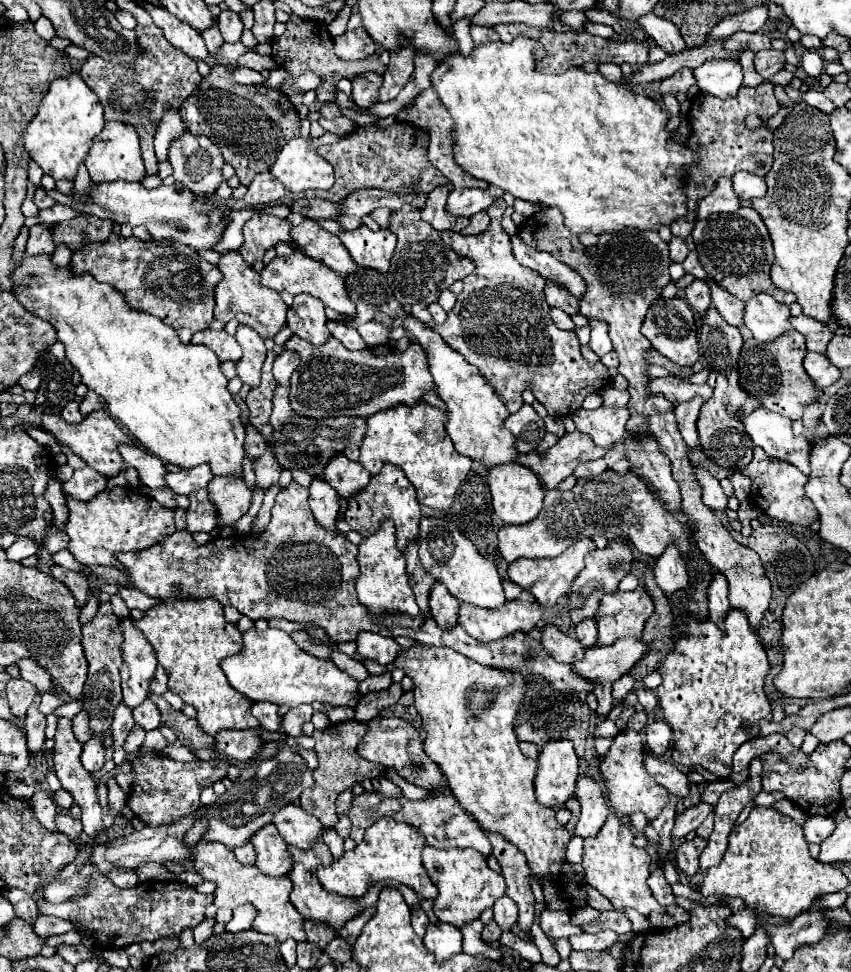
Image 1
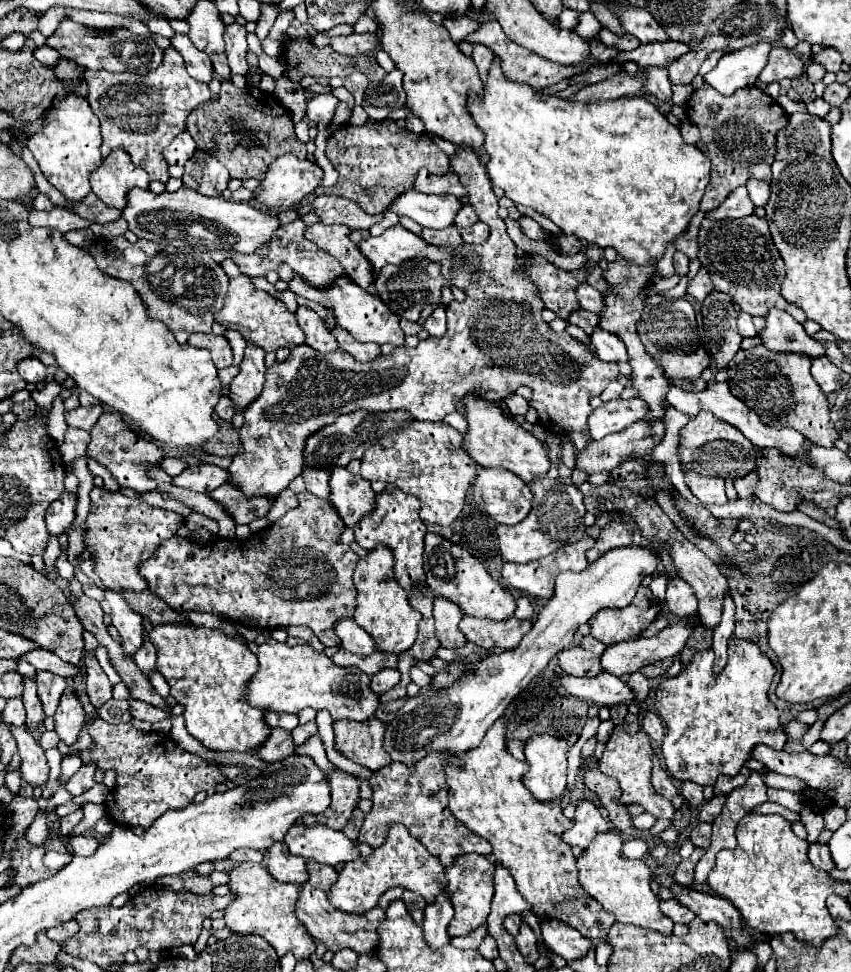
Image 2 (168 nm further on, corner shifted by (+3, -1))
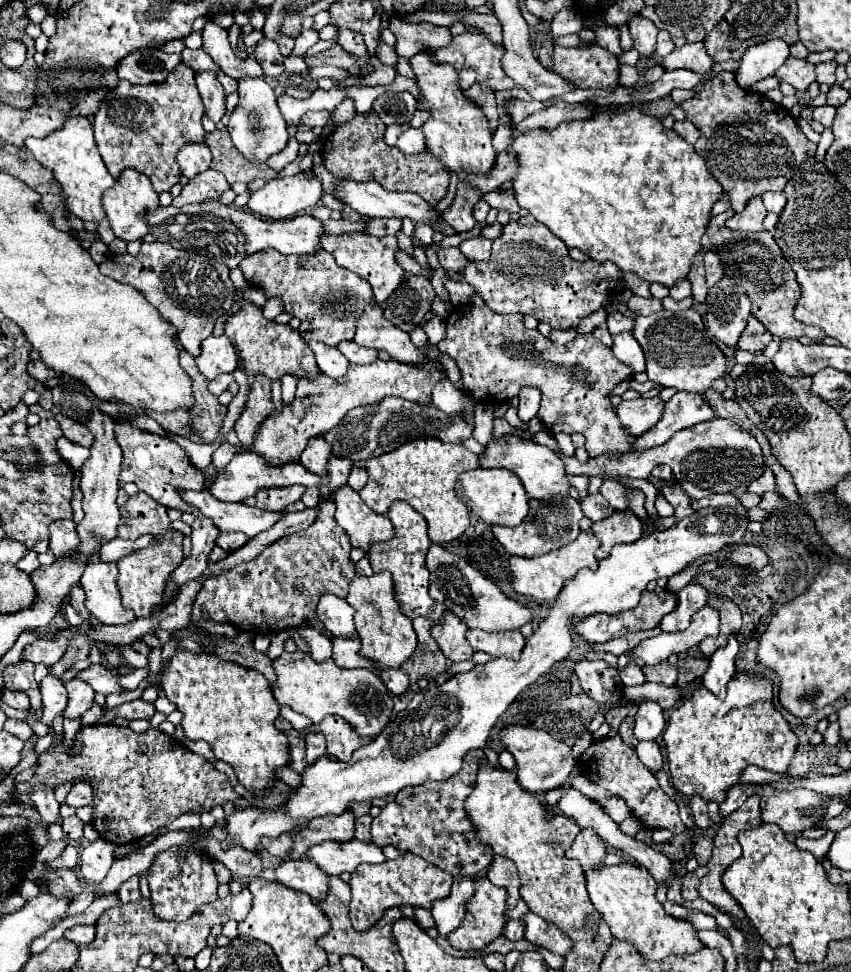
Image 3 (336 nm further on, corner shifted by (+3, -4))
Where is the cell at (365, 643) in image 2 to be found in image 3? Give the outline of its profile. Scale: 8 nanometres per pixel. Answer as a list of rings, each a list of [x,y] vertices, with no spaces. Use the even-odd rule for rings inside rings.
[[[323,595],[317,605],[317,615],[333,637],[355,639],[357,631],[353,625],[355,609],[337,595]]]

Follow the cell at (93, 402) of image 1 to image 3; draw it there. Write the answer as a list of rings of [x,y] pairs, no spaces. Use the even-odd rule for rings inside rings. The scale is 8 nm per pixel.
[[[57,413],[55,419],[59,421],[59,427],[61,427],[63,435],[65,435],[69,441],[73,441],[73,443],[77,443],[77,445],[81,445],[81,447],[91,447],[91,445],[93,445],[95,437],[93,437],[93,433],[89,431],[87,425],[81,425],[79,421],[73,421],[73,419],[69,419],[69,417],[63,417],[61,413]]]

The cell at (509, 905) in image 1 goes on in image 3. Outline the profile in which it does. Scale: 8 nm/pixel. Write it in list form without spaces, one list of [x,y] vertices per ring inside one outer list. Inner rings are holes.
[[[511,919],[503,931],[503,935],[509,939],[509,941],[517,941],[521,939],[525,933],[525,923],[521,923],[521,919]]]

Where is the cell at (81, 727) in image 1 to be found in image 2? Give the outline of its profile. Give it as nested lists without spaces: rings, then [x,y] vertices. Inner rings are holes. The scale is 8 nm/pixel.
[[[101,718],[89,726],[89,732],[93,736],[95,746],[91,750],[83,750],[83,762],[85,764],[93,762],[93,764],[97,764],[97,768],[115,770],[115,774],[117,774],[115,788],[109,792],[107,802],[105,802],[107,818],[117,826],[149,828],[167,810],[181,810],[183,806],[189,806],[197,792],[209,792],[217,784],[227,782],[227,778],[221,774],[221,770],[215,764],[209,764],[203,758],[179,748],[169,734],[141,732],[133,724],[109,724]]]

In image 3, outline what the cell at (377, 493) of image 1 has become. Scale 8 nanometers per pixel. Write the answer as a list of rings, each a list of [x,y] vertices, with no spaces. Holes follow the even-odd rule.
[[[395,501],[389,511],[387,517],[393,521],[395,527],[395,535],[389,541],[377,541],[373,545],[369,545],[367,549],[367,557],[371,561],[371,567],[375,573],[379,571],[391,571],[393,573],[393,583],[395,583],[395,595],[401,603],[403,613],[409,619],[415,619],[419,615],[431,619],[433,623],[437,623],[445,611],[445,605],[437,603],[431,595],[429,595],[429,571],[425,567],[425,555],[427,549],[431,545],[429,537],[427,537],[427,521],[413,511],[411,505],[407,505],[407,501]]]

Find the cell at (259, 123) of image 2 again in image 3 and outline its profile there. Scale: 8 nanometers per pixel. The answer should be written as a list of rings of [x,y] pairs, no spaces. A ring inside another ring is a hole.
[[[215,129],[213,133],[205,133],[205,145],[213,153],[211,167],[221,171],[229,183],[251,183],[257,177],[261,177],[263,181],[271,181],[277,177],[277,171],[265,167],[265,163],[245,159],[231,143],[227,129]]]

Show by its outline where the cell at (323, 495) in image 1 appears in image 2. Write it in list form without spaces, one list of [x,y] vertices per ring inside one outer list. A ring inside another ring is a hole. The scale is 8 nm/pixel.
[[[305,466],[301,476],[311,494],[317,494],[323,500],[329,498],[329,472],[327,470],[321,470],[319,466]]]

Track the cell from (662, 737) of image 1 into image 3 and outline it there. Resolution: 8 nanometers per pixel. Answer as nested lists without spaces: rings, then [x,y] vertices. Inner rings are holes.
[[[657,703],[639,705],[635,715],[635,737],[639,741],[653,741],[665,731],[665,715]]]

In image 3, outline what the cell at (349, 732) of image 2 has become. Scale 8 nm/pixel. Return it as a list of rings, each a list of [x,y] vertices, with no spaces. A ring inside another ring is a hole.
[[[337,715],[327,717],[319,725],[313,725],[311,731],[321,731],[327,737],[327,755],[339,759],[339,761],[349,761],[351,753],[363,745],[369,745],[373,739],[371,737],[357,737],[357,731],[343,721]]]

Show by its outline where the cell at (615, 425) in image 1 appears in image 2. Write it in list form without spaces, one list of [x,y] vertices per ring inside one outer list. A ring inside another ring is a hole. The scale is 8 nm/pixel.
[[[641,398],[631,400],[611,400],[601,404],[591,416],[589,416],[589,432],[593,440],[601,440],[607,434],[625,430],[627,426],[639,422],[649,412],[649,406]]]

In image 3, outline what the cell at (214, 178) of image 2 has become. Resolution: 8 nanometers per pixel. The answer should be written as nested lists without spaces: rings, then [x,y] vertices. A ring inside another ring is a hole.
[[[207,169],[203,173],[197,173],[193,179],[183,185],[183,191],[179,197],[173,199],[173,205],[183,207],[185,203],[201,203],[205,199],[219,199],[223,191],[229,189],[227,179],[213,169]]]

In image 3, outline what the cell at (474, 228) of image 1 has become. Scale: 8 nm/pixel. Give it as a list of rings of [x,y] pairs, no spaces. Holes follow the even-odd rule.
[[[481,235],[477,237],[471,237],[471,239],[465,239],[459,249],[465,253],[467,259],[475,259],[475,261],[485,261],[489,257],[489,251],[491,251],[491,239],[485,239]]]

